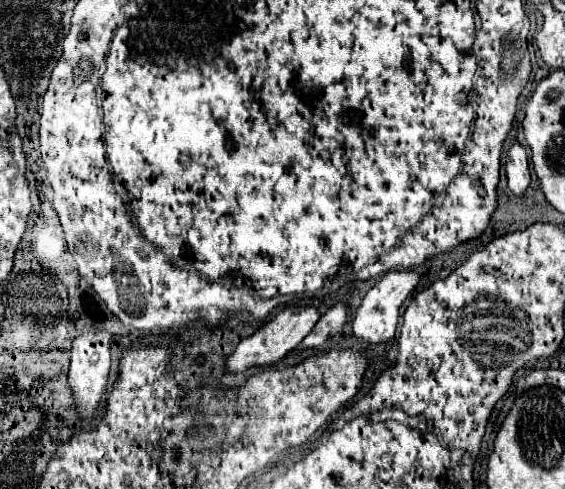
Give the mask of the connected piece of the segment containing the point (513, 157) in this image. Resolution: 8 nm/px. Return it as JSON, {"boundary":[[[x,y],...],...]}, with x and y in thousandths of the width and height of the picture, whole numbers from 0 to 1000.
{"boundary":[[[910,288],[906,301],[896,309],[896,362],[899,362],[899,382],[917,403],[927,399],[931,382],[938,378],[938,346],[931,309],[917,288]]]}

